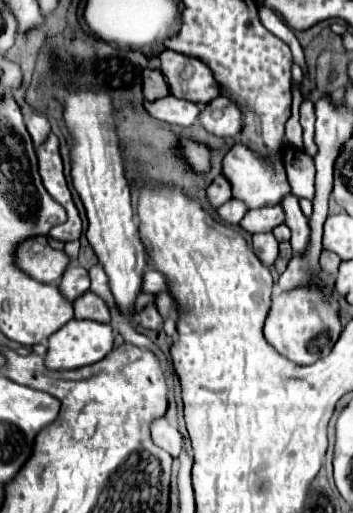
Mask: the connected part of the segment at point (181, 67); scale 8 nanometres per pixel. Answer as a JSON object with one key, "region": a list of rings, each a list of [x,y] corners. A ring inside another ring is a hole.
{"region":[[[166,49],[160,55],[162,73],[170,83],[170,93],[178,99],[188,99],[192,103],[210,103],[220,97],[218,81],[206,63],[186,57],[182,53]]]}

